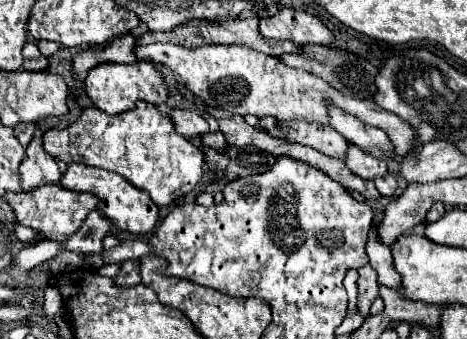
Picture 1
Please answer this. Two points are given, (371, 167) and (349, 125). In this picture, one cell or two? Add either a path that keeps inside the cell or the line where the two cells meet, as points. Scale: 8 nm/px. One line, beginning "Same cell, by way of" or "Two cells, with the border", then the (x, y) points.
Two cells, with the border (348, 143), (352, 142), (359, 146), (359, 148), (362, 148), (363, 152), (367, 152), (367, 154), (379, 160), (384, 160), (384, 163), (388, 163)

